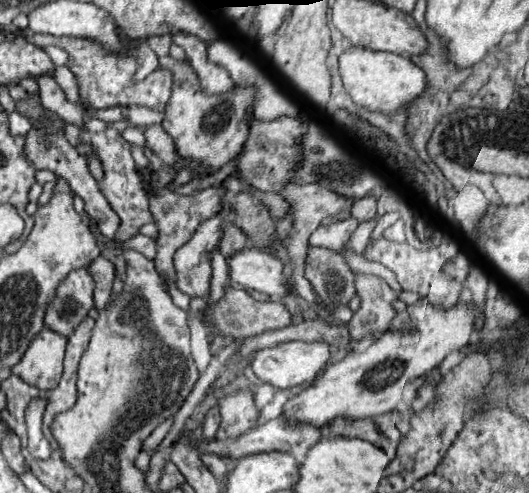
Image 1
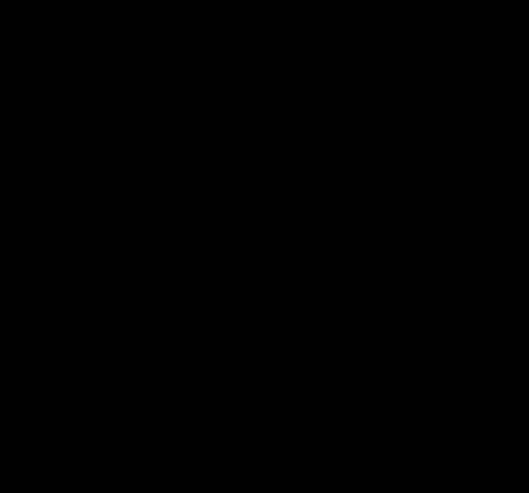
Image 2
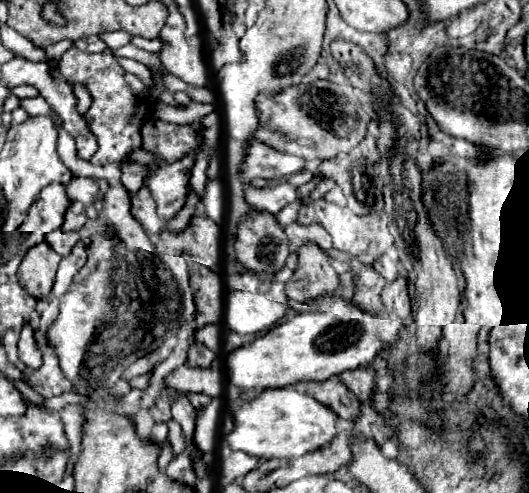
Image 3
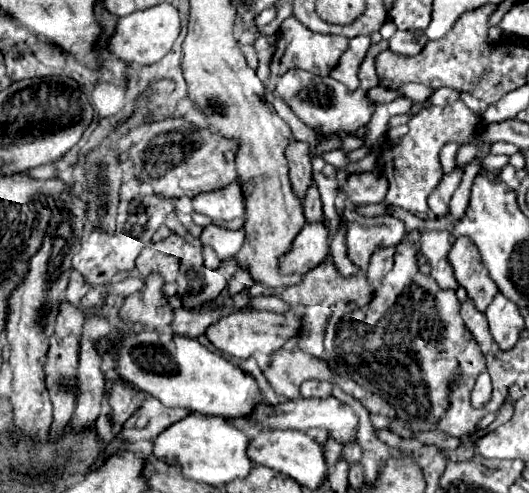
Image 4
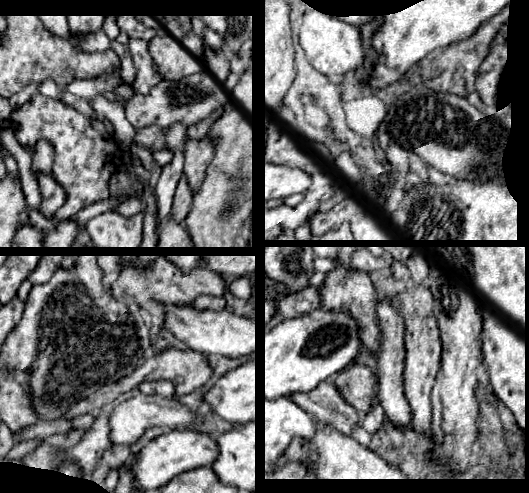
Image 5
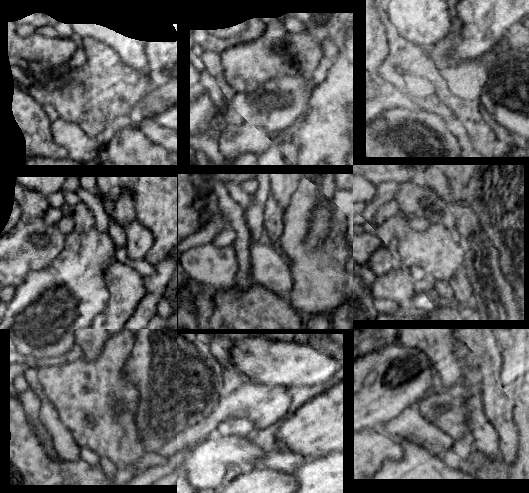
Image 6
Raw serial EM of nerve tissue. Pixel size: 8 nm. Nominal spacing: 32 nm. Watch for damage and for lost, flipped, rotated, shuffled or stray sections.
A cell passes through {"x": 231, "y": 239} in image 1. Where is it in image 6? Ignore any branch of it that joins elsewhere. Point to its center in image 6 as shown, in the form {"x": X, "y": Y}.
{"x": 274, "y": 212}

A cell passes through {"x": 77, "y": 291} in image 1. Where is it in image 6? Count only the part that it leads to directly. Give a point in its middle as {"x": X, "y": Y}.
{"x": 127, "y": 288}

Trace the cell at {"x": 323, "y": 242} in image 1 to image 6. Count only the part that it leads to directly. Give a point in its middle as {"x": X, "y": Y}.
{"x": 360, "y": 248}

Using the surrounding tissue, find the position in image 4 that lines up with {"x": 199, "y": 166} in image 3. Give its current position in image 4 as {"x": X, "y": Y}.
{"x": 333, "y": 215}

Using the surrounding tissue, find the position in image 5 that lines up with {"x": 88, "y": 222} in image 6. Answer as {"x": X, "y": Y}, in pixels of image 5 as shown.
{"x": 1, "y": 176}

